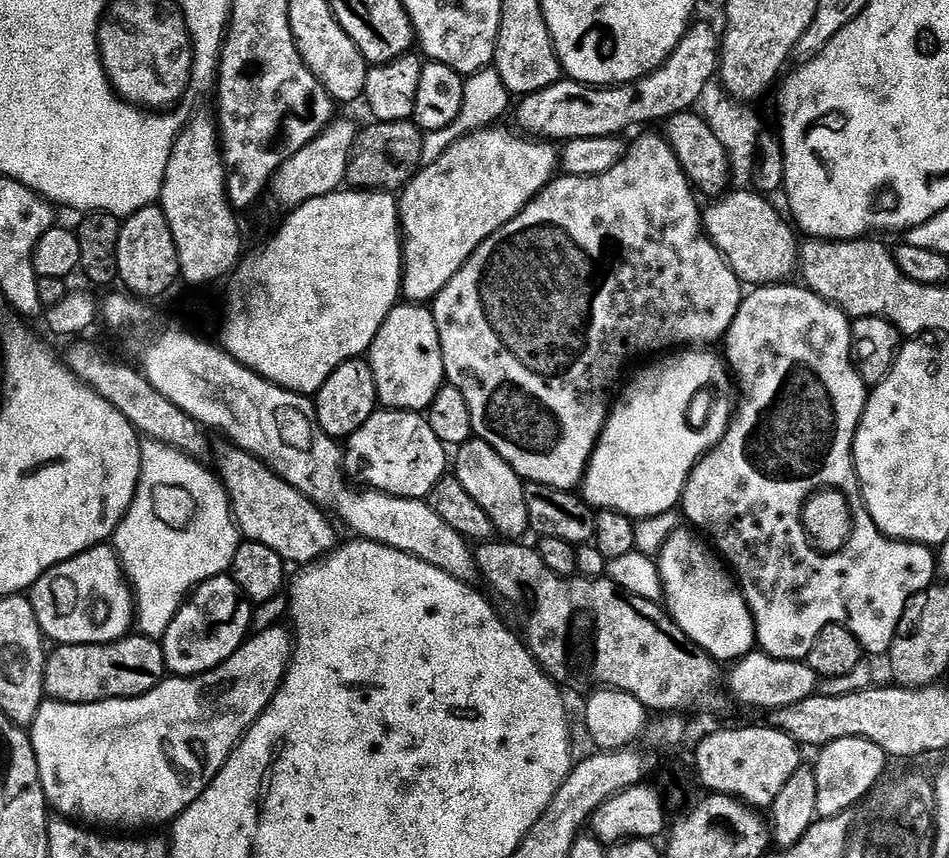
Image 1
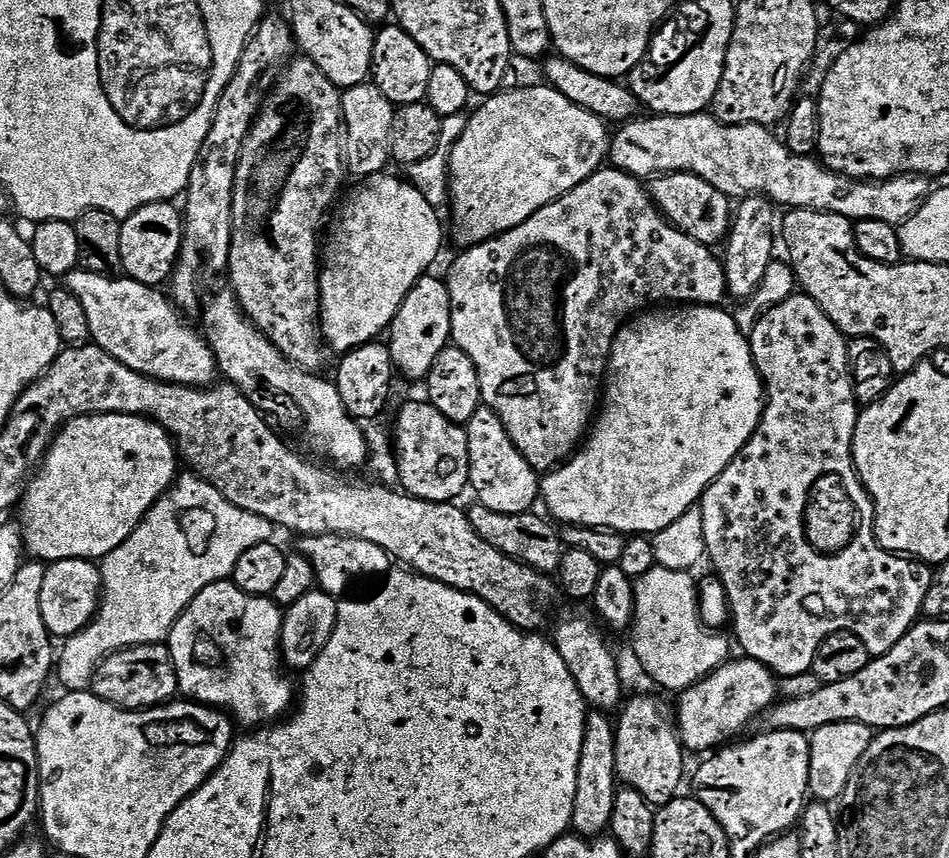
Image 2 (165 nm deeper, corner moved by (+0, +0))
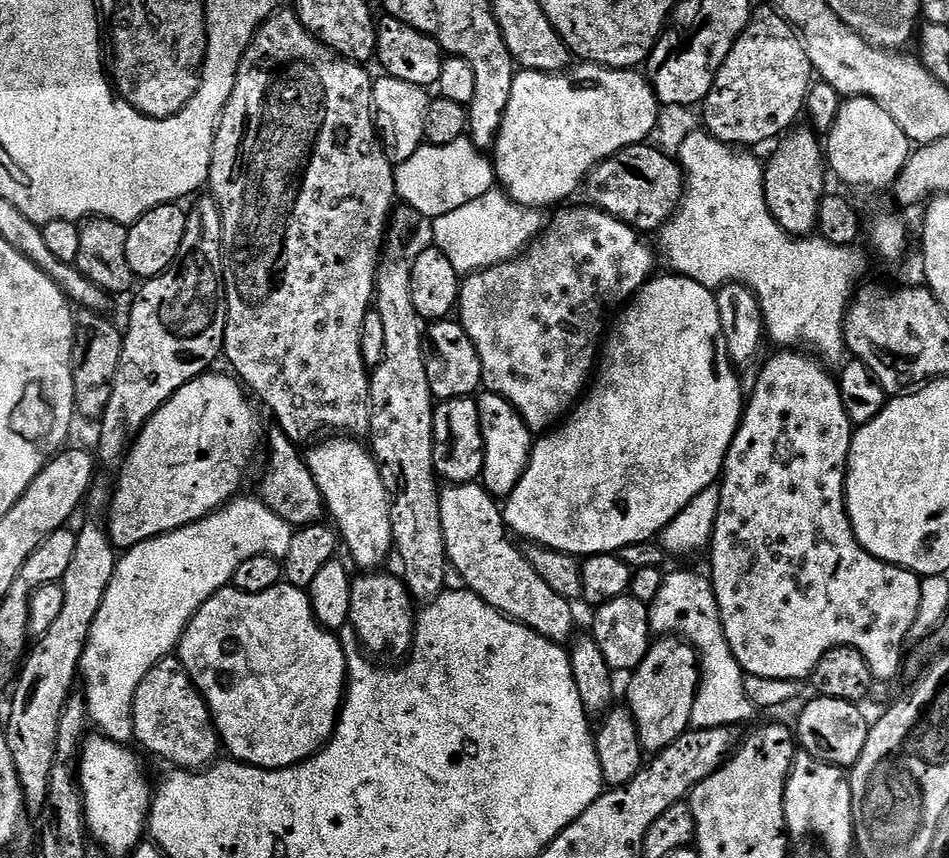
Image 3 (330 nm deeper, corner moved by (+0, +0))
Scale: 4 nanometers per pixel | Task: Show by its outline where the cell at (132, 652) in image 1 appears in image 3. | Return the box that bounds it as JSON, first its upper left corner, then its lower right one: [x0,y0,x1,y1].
[132,655,221,770]

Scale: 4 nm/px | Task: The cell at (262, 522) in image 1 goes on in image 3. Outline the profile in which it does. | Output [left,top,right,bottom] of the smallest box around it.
[348,570,418,662]

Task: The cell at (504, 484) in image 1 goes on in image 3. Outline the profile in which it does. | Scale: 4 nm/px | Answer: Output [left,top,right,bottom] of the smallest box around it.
[476,390,534,498]

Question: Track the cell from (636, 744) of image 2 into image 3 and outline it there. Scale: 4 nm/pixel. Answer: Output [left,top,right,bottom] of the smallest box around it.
[626,638,700,754]

